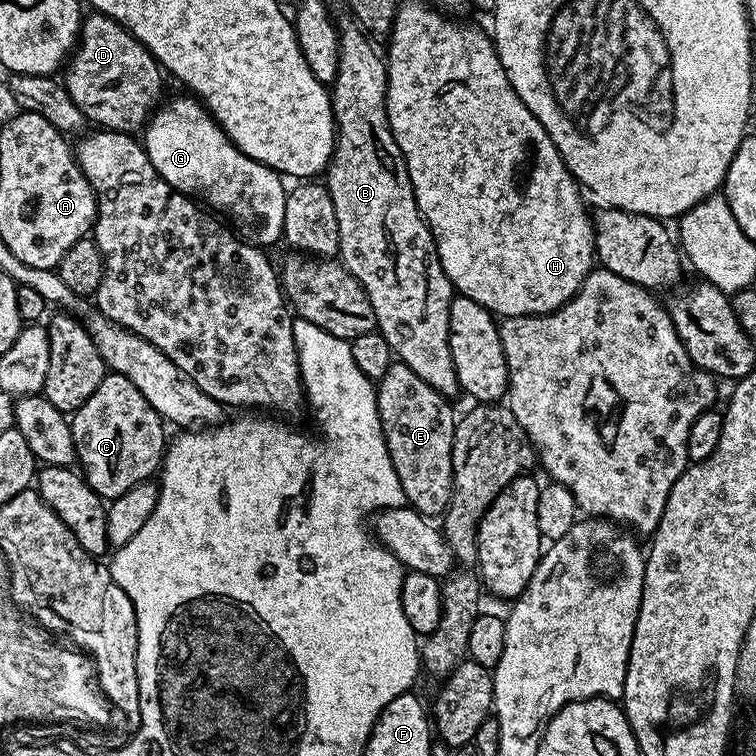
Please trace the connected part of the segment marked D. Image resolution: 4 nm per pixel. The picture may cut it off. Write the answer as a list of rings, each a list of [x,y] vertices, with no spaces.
[[[93,11],[91,15],[83,17],[76,47],[63,69],[64,88],[78,106],[78,110],[82,110],[84,119],[89,125],[109,132],[139,133],[151,120],[154,109],[161,103],[160,95],[164,92],[165,73],[160,63],[150,54],[150,50],[146,50],[146,46],[135,40],[114,18],[98,11]]]

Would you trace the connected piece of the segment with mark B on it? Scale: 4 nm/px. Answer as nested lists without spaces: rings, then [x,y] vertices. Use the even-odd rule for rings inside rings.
[[[351,15],[339,17],[338,31],[340,61],[330,88],[332,113],[336,116],[336,149],[326,169],[326,185],[338,218],[338,259],[346,271],[358,278],[362,290],[366,290],[366,298],[370,298],[370,306],[374,306],[376,331],[390,342],[393,357],[410,366],[410,370],[414,370],[422,382],[434,386],[438,394],[455,398],[461,395],[462,389],[450,350],[450,302],[454,289],[450,278],[446,278],[446,270],[442,270],[432,232],[418,210],[402,150],[398,150],[398,142],[390,130],[386,60],[381,53],[380,56],[376,53],[377,45]]]

